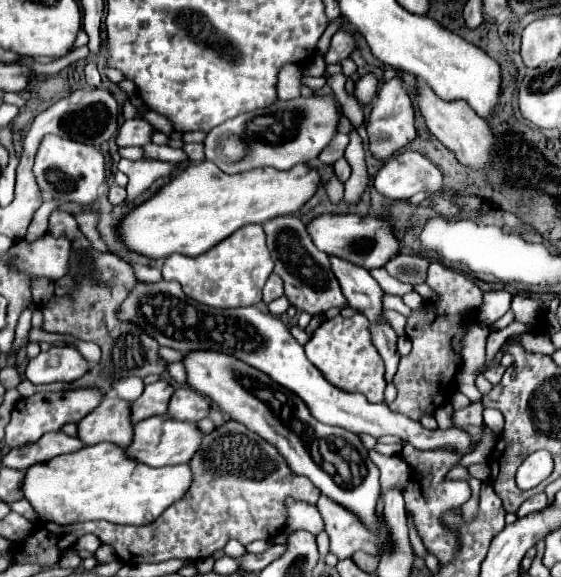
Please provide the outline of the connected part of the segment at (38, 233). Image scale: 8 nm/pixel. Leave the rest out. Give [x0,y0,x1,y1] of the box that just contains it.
[24,200,60,242]

